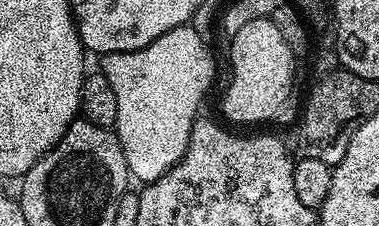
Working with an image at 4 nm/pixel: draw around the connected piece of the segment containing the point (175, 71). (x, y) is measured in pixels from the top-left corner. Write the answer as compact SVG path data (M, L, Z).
M186 24L159 36L151 44L131 52L115 52L100 59L100 73L105 75L107 84L115 91L115 101L119 103L116 131L121 140L121 147L129 165L129 173L141 184L159 180L176 164L189 147L191 128L202 113L201 101L205 93L213 86L213 77L217 66L213 63L213 54L209 51L206 39L192 25Z

